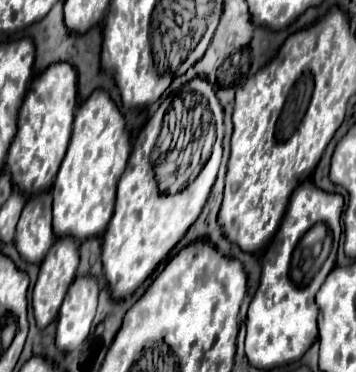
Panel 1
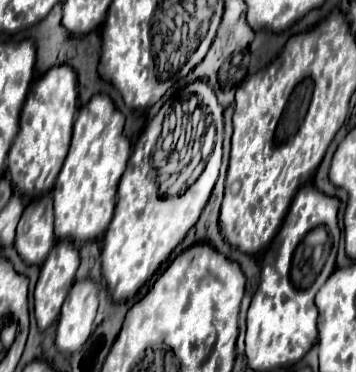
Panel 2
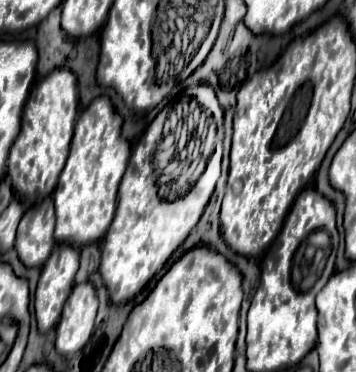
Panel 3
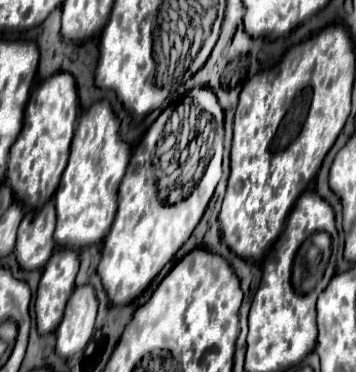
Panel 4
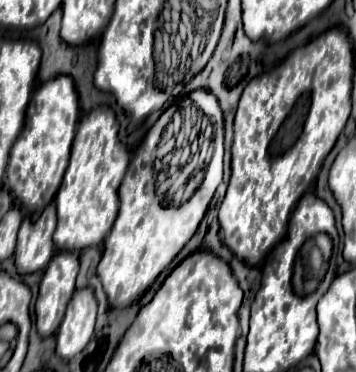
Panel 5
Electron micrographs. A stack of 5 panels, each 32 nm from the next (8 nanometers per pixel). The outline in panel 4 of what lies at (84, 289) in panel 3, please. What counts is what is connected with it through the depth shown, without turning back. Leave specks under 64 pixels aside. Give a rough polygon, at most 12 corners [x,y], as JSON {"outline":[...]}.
{"outline":[[76,286],[56,328],[56,354],[72,356],[94,332],[98,300]]}

